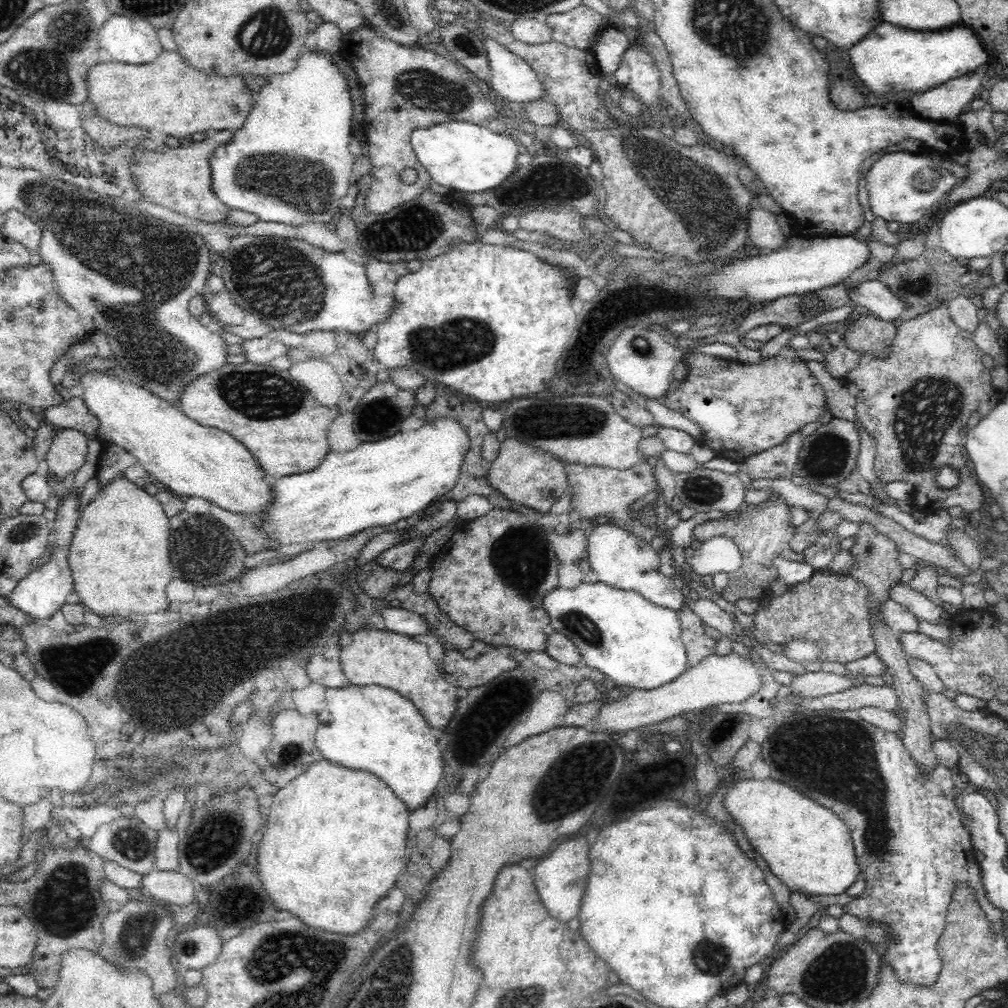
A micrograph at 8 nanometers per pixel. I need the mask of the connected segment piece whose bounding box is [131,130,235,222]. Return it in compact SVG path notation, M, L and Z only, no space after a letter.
M226 130L209 133L208 138L195 142L194 146L172 148L168 152L136 150L132 158L131 177L135 181L136 190L145 197L144 200L184 214L184 217L196 218L202 222L222 222L229 219L229 209L210 188L208 164L214 150L230 142L234 133Z

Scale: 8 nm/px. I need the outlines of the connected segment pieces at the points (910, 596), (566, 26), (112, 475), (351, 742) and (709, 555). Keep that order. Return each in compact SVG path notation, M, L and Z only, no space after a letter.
M898 582L893 588L889 589L888 598L900 604L904 609L912 612L918 619L935 622L941 616L939 606L924 596L922 593L914 591L908 584Z
M582 4L566 12L554 12L553 15L546 16L545 22L552 28L552 38L554 42L567 44L572 48L590 49L596 42L598 33L606 27L608 21L599 12L588 8Z
M103 444L95 476L98 488L102 488L119 477L125 477L126 470L136 466L136 462L138 461L130 453L122 450L118 445Z
M350 684L343 688L330 688L326 690L325 697L326 704L318 715L319 725L315 734L318 755L340 764L340 767L348 767L353 771L368 771L378 776L395 792L409 811L420 808L435 797L442 785L442 754L436 738L432 735L431 726L409 698L376 684L367 687Z
M721 534L701 541L696 556L687 560L696 577L724 573L730 575L742 567L742 553L732 538Z

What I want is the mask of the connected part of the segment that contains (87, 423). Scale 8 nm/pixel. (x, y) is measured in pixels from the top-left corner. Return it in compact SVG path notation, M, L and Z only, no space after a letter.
M82 397L71 398L60 404L45 409L45 420L52 427L62 429L78 429L85 433L88 440L100 440L97 417L86 408Z

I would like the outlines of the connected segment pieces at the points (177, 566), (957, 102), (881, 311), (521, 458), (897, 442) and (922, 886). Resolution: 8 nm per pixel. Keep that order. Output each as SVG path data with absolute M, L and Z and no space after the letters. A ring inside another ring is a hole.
M178 512L176 516L169 517L169 527L169 561L174 568L173 579L192 582L198 587L214 586L238 579L245 573L242 560L247 555L239 540L211 514L192 516L188 512Z
M987 61L971 74L948 80L924 94L912 96L908 106L916 115L927 120L954 122L982 91L982 81L991 65L992 63Z
M876 279L853 284L845 290L854 306L864 306L873 316L893 322L906 310L902 299Z
M512 437L501 442L498 456L488 465L487 483L492 489L502 492L506 498L538 512L550 511L569 486L565 464L561 460L555 459L550 452L520 443Z
M936 306L934 309L932 309L931 311L924 311L921 312L917 317L911 319L910 321L904 321L900 326L897 327L896 330L896 334L894 335L894 338L892 338L892 346L891 346L891 350L890 353L888 354L888 357L885 357L884 359L880 359L872 354L868 354L868 353L860 353L860 361L858 361L858 364L856 364L856 366L854 366L854 368L852 368L852 370L850 370L850 372L848 372L848 374L846 374L845 378L843 379L846 383L846 386L848 386L850 394L852 394L852 396L854 396L854 398L856 399L856 404L855 404L855 409L856 409L856 414L855 416L857 417L858 422L860 422L863 427L866 429L866 431L868 431L868 434L870 434L870 437L872 437L872 439L874 439L874 441L876 441L876 456L875 456L875 463L873 466L873 470L875 471L875 476L881 480L881 482L894 482L894 480L904 480L904 482L910 482L910 484L918 484L918 486L914 486L914 500L912 501L913 504L912 506L918 506L918 510L920 510L922 513L924 513L926 516L933 514L934 512L936 512L936 510L940 510L940 508L950 508L950 506L960 506L960 508L963 508L964 512L966 515L968 514L974 514L974 512L978 513L979 509L981 508L980 504L982 504L983 500L984 500L984 492L982 492L982 487L981 484L978 484L978 479L975 476L975 472L973 471L973 464L969 464L969 455L966 455L966 452L964 452L964 445L962 444L962 442L960 442L960 428L962 428L962 426L964 426L964 424L966 424L966 422L968 422L968 419L970 418L970 416L972 416L972 413L974 412L979 412L981 414L981 416L985 416L988 412L990 412L1000 401L1000 392L998 392L994 386L992 386L992 384L990 383L990 371L983 365L983 360L984 360L984 356L986 356L986 354L979 349L979 346L973 341L973 335L970 334L970 332L966 331L965 329L961 329L956 322L954 322L954 320L952 320L951 314L949 313L949 309L947 306ZM954 455L958 455L958 458L960 458L960 455L962 455L962 460L964 460L964 455L966 455L966 462L964 462L964 464L947 464L948 466L951 466L952 468L954 468L954 470L958 470L958 472L960 473L960 478L958 483L953 486L952 488L944 488L941 487L940 485L938 485L938 483L936 482L936 473L938 472L940 466L944 466L944 464L947 462L947 460L950 460L950 458L954 458Z
M792 710L784 714L784 734L768 734L766 733L766 742L761 744L761 754L764 758L764 764L770 772L770 778L788 784L796 790L800 790L802 794L810 796L814 802L830 808L834 814L838 814L840 818L850 828L852 834L852 841L854 843L854 850L857 856L858 867L861 868L861 873L865 881L865 888L861 894L851 896L852 900L843 906L843 912L857 916L861 920L875 920L876 922L883 922L889 928L889 936L893 936L893 945L889 947L882 947L879 950L881 956L885 956L885 961L892 966L894 972L897 974L899 980L903 982L911 982L912 984L931 984L937 979L938 972L941 971L941 960L936 950L937 940L942 934L945 924L945 916L947 915L947 906L953 896L953 891L956 890L956 884L967 883L971 890L975 891L975 898L978 899L979 906L982 907L984 914L991 923L991 934L993 932L1002 931L1002 920L1004 912L996 908L987 897L987 892L982 882L980 857L973 847L971 834L967 827L962 824L962 811L956 807L954 800L954 784L952 783L952 770L943 762L936 760L936 766L928 772L923 772L919 768L919 764L915 762L912 755L909 754L903 739L900 739L896 733L888 732L882 728L878 728L873 724L868 724L860 718L857 711L846 710L846 712L802 712L802 710Z

